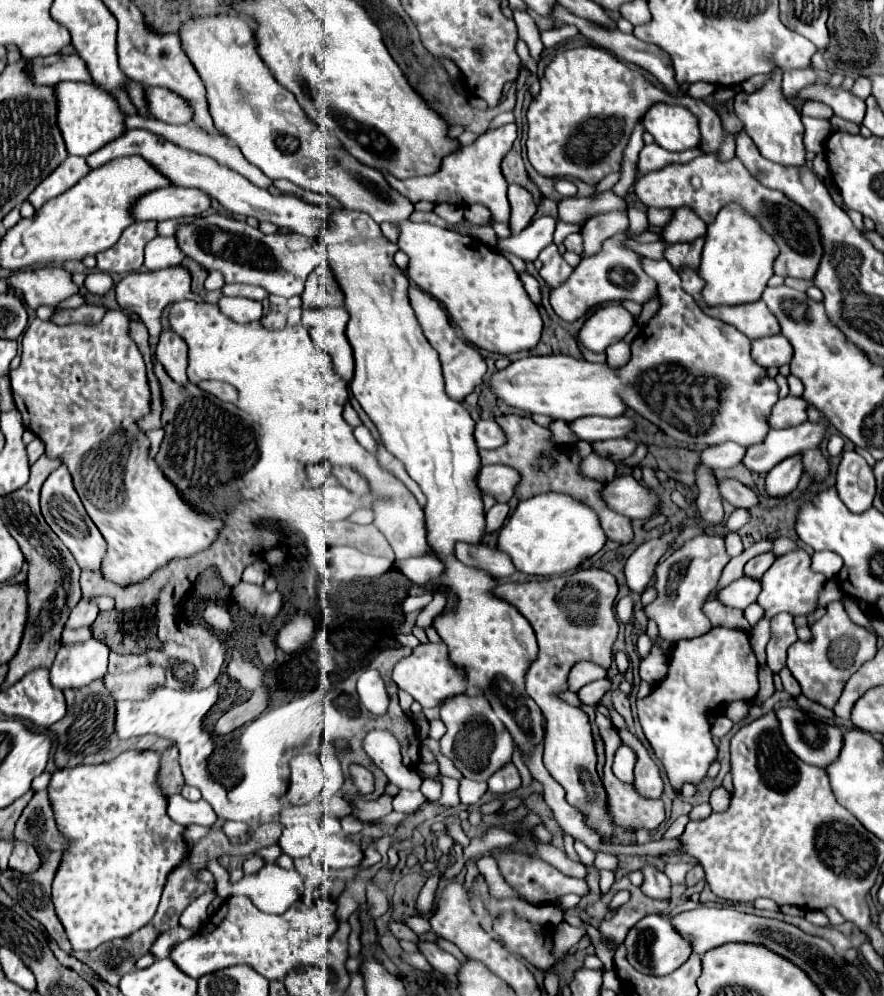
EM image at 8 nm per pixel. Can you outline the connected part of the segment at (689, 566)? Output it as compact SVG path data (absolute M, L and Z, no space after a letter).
M701 534L689 540L683 548L673 552L665 562L657 566L655 588L659 590L659 596L653 604L645 606L645 614L657 622L659 634L665 640L675 642L685 638L697 638L711 630L711 622L701 612L701 606L711 594L711 590L717 586L717 580L729 560L731 558L725 552L723 538Z

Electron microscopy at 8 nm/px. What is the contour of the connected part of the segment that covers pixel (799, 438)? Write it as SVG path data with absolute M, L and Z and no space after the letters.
M821 420L821 422L805 422L793 428L771 430L761 444L747 448L743 464L751 472L767 474L773 466L777 466L785 458L801 454L807 448L819 448L827 424L829 424L827 420Z

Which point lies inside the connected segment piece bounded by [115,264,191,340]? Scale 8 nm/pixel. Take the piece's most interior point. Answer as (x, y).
(146, 293)

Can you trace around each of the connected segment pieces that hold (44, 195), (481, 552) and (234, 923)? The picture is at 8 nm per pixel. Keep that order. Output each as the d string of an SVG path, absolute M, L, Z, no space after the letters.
M67 156L37 188L35 192L31 192L29 202L39 208L43 206L47 200L67 192L71 186L75 186L83 176L89 174L89 164L85 158L79 156Z
M457 542L453 554L465 566L471 566L471 568L477 568L477 570L485 570L485 572L489 572L495 578L505 578L505 576L515 572L509 556L505 556L497 548L489 548L489 546L483 546L483 544Z
M321 890L307 900L297 900L283 914L261 912L247 896L231 896L199 934L173 948L171 960L191 978L201 978L235 964L247 964L267 980L281 980L295 966L320 966L325 942L337 930L335 908L335 902Z

